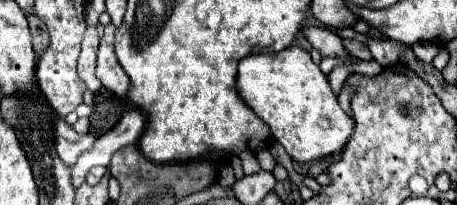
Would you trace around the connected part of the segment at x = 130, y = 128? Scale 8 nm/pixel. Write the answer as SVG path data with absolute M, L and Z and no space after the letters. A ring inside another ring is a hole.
M129 109L123 113L123 117L119 119L119 123L107 131L105 135L97 137L95 145L91 151L83 153L79 157L79 161L71 167L71 177L73 177L73 185L79 187L85 183L85 175L89 173L91 167L95 165L109 165L109 159L115 151L119 151L125 145L137 143L141 133L145 129L145 113L141 113L141 109Z

